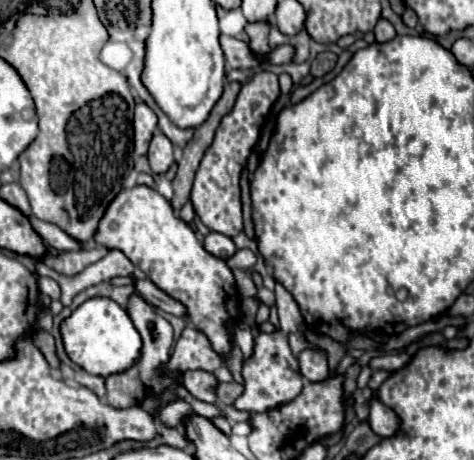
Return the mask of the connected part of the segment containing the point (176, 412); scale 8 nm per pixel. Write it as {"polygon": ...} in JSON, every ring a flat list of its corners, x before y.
{"polygon":[[178,399,158,411,160,421,170,427,182,427,182,417,188,417,188,415,192,415,190,405,186,405,186,401,178,401]]}

